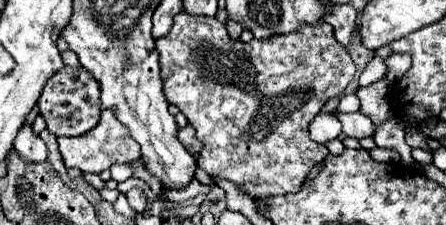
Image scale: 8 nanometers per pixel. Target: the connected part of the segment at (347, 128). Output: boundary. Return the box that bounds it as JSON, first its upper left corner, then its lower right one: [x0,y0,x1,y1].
[333,111,375,139]

